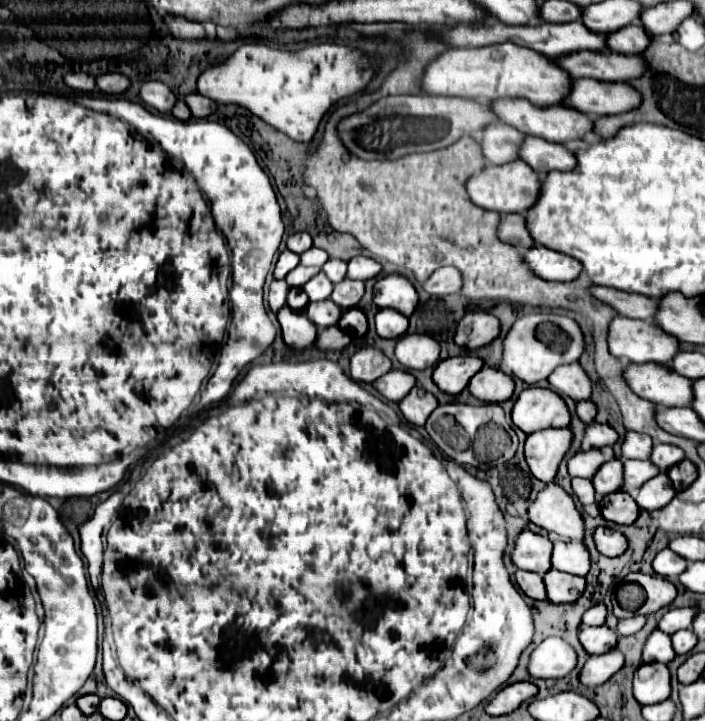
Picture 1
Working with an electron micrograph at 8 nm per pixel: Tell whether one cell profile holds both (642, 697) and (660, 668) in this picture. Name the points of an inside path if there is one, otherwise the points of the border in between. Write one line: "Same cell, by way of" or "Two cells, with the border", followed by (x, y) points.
Same cell, by way of (652, 683)

